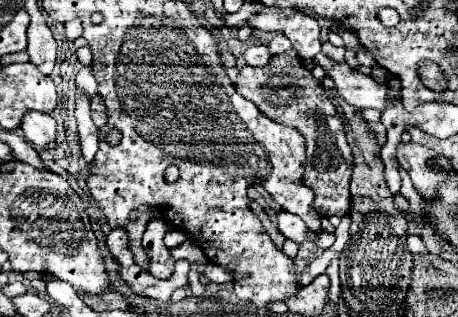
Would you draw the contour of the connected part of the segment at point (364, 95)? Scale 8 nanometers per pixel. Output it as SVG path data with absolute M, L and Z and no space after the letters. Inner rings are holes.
M317 53L315 61L333 77L339 95L353 107L359 109L385 109L391 107L397 99L389 97L389 85L377 83L369 75L363 75L349 67L347 63L335 63L327 55Z

